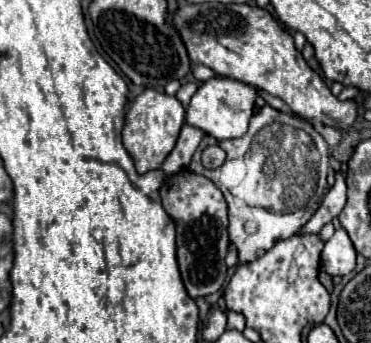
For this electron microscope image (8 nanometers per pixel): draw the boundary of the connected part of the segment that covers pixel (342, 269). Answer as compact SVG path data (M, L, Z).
M337 229L335 235L325 243L321 253L321 267L331 277L347 275L355 269L355 247L345 229Z

